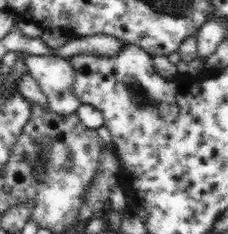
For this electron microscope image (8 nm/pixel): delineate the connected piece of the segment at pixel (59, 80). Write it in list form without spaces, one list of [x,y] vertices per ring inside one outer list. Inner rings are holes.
[[[30,55],[22,57],[27,71],[36,80],[52,112],[61,116],[77,113],[81,101],[74,92],[74,66],[67,57]]]

